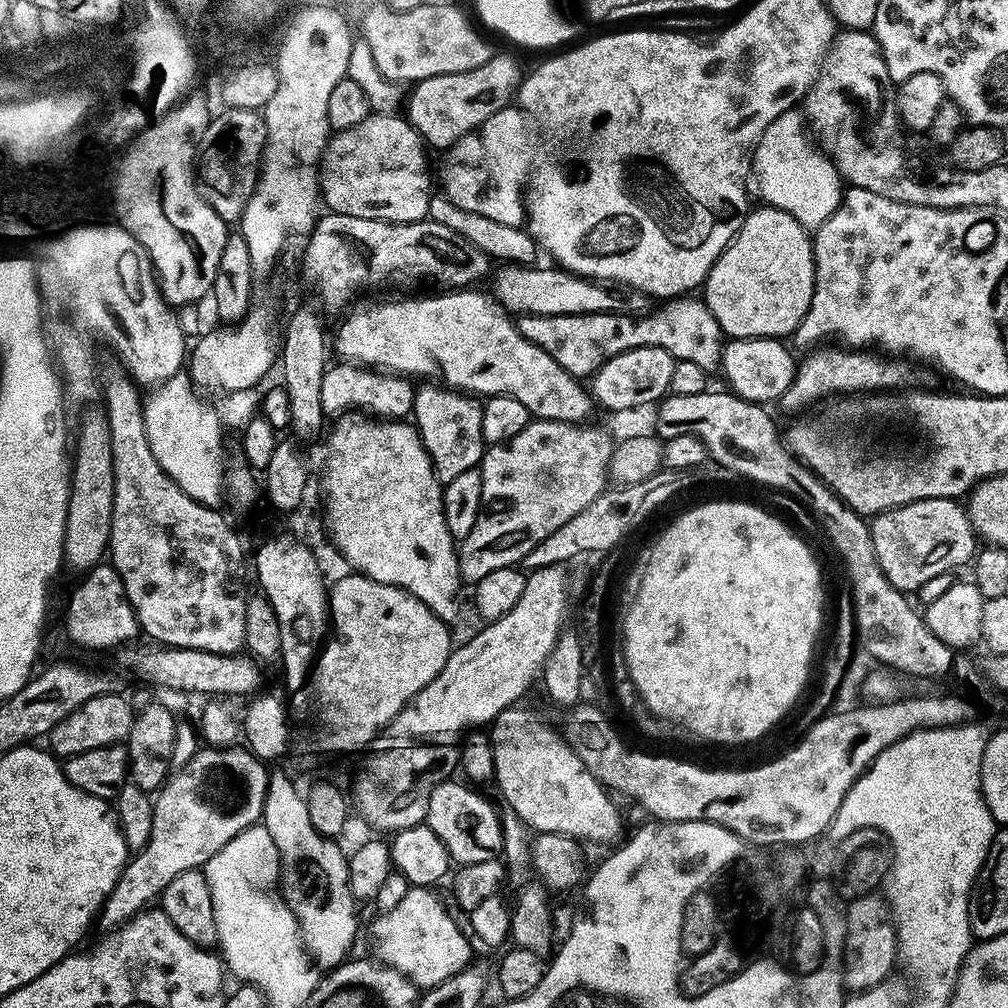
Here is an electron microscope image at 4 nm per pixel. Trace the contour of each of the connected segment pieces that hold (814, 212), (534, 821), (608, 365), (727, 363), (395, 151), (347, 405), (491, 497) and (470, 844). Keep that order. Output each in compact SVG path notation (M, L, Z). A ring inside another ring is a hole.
M799 111L783 112L774 118L754 153L754 172L760 175L760 192L771 207L786 210L798 218L801 226L815 230L830 218L830 214L834 214L846 191L846 184L840 181L841 169L837 161L831 155L828 157L808 137L807 131L805 117Z
M513 706L498 714L490 725L496 762L494 780L500 783L507 807L529 829L536 828L537 833L557 832L577 842L593 840L596 844L615 845L625 835L624 820L615 802L608 800L604 785L590 774L561 733L559 736L534 713L520 707L524 706Z
M646 345L641 348L631 348L617 356L611 356L609 360L597 372L590 377L590 395L597 405L609 408L612 412L628 412L631 408L644 408L647 404L655 405L669 395L670 377L674 366L675 358L658 345Z
M751 336L749 340L729 339L720 353L720 368L728 379L727 387L736 396L765 406L779 401L796 377L798 362L792 358L789 345L783 339L770 336Z
M373 114L358 126L339 133L331 141L332 192L343 207L356 216L389 220L399 224L412 224L429 215L434 201L432 172L428 169L428 152L425 140L400 114Z
M336 362L325 371L322 378L321 408L325 417L339 418L345 414L367 414L382 420L399 420L413 415L415 402L411 379L395 374L385 374L367 366L351 362Z
M533 419L518 434L514 434L514 438L501 444L493 444L485 451L478 465L478 471L482 478L482 506L478 514L478 522L474 522L474 530L470 530L470 534L466 534L466 538L459 541L458 544L460 575L465 581L475 582L486 578L486 574L490 574L490 570L502 570L519 565L526 558L526 554L530 554L530 550L534 550L534 546L538 546L538 542L542 542L542 538L550 538L550 534L554 534L554 530L558 530L558 526L570 522L570 518L574 518L574 514L578 514L578 510L586 510L586 506L590 506L590 502L594 502L594 498L598 498L606 491L606 485L610 480L608 463L612 460L614 440L611 440L602 429L588 427L587 423L567 424L553 420Z
M456 778L443 780L430 794L427 826L446 846L449 857L457 865L495 860L503 853L504 835L500 825L501 813L475 787L459 784ZM472 787L472 788L467 788ZM457 860L457 861L456 861Z

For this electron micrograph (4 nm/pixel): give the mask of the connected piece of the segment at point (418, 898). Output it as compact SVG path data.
M409 887L394 910L377 915L372 924L372 948L375 959L396 968L417 989L429 990L458 974L473 963L473 941L464 937L448 908L435 896L431 887Z

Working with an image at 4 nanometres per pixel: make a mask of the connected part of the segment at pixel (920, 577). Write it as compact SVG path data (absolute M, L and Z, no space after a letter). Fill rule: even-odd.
M926 498L882 512L870 524L878 562L886 578L905 594L915 593L938 574L955 573L978 552L978 537L959 499Z

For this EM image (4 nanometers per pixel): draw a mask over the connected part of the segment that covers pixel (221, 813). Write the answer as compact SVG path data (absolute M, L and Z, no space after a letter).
M201 747L194 754L192 761L160 788L152 812L150 808L146 843L137 851L141 852L137 856L135 853L124 865L123 874L118 878L114 890L100 909L98 924L108 928L104 930L121 928L129 920L133 920L151 905L148 904L151 900L159 901L163 892L170 886L170 882L180 874L184 871L203 869L204 863L214 858L214 854L218 854L218 850L222 850L226 842L230 842L238 834L242 834L242 830L252 827L261 819L266 802L270 768L247 747L238 747Z

